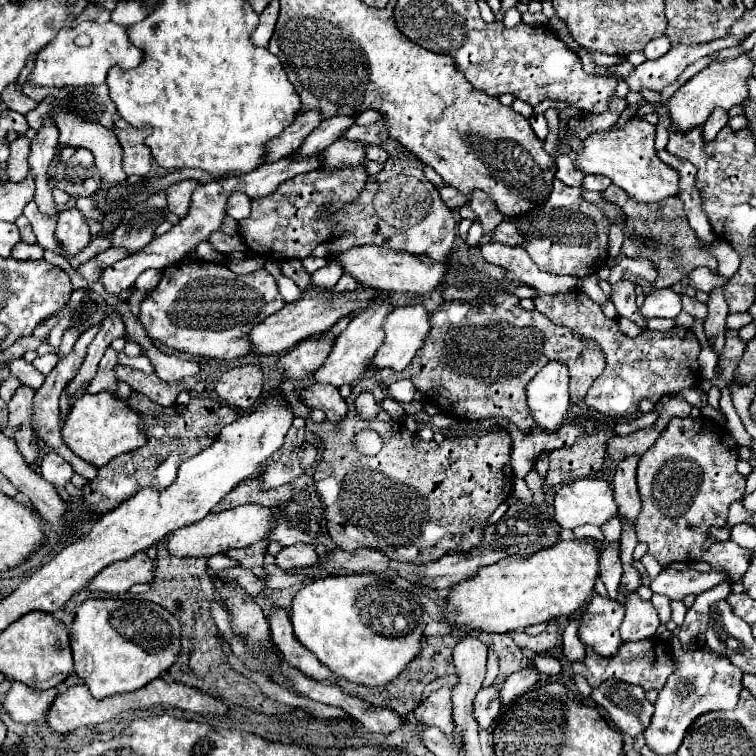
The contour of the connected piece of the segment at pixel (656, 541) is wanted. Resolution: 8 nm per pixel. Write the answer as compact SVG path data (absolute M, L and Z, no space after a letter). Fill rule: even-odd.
M673 418L673 420L667 424L667 428L661 432L661 436L657 438L657 442L641 456L639 468L637 468L637 486L639 486L639 494L641 494L641 504L643 504L643 508L641 508L641 512L639 512L637 520L635 520L635 528L637 528L637 538L639 538L639 542L645 542L645 544L649 546L649 554L651 554L661 566L669 566L669 564L675 564L675 562L697 562L697 560L705 560L705 562L709 562L713 568L725 570L733 580L741 580L741 576L747 572L751 550L741 548L739 544L735 544L732 540L715 543L710 546L707 551L703 550L703 542L705 542L705 538L707 538L709 528L711 528L711 526L725 526L725 524L727 524L729 506L731 506L735 500L741 500L743 494L745 494L745 478L735 470L735 462L737 462L737 458L739 458L739 456L737 456L737 448L739 448L737 442L735 442L725 430L719 430L719 432L717 432L717 428L707 426L707 424L705 424L703 420L699 420L699 418L697 418L697 420L693 420L693 418Z

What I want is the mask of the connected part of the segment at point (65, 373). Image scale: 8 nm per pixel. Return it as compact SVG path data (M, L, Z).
M93 326L93 328L89 328L87 332L83 332L83 334L79 336L79 340L75 342L73 350L71 350L65 358L61 358L61 360L57 362L57 366L53 368L53 372L47 376L45 384L35 392L35 398L33 398L33 432L37 432L37 436L39 436L53 452L57 452L65 462L69 462L71 468L73 468L73 472L77 472L77 474L83 476L85 480L93 480L93 478L97 476L97 468L91 466L89 462L81 460L79 456L73 456L73 452L69 452L69 448L63 444L61 432L59 432L59 430L61 430L61 426L59 426L59 394L63 392L65 384L67 384L69 380L73 380L73 372L77 372L77 364L81 364L81 356L85 356L85 348L91 344L91 340L93 340L93 336L95 336L97 332L99 332L99 326Z

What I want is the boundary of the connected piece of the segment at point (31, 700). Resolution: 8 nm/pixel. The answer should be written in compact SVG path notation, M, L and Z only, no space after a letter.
M13 682L3 706L9 712L9 716L17 722L25 724L35 720L45 720L57 694L59 694L59 688L37 690L21 682Z

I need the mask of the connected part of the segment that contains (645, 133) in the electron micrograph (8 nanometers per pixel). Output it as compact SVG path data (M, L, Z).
M633 116L621 128L593 132L583 140L583 150L577 152L575 168L583 174L601 174L623 188L637 202L659 202L677 194L679 174L657 158L655 126L647 120Z

